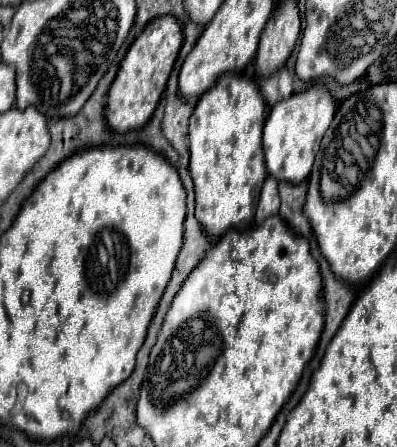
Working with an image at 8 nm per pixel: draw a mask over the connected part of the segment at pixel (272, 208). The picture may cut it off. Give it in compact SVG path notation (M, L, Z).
M267 176L263 190L261 190L261 200L255 212L255 220L261 224L261 220L273 216L279 212L279 194L277 194L277 180L273 176Z

